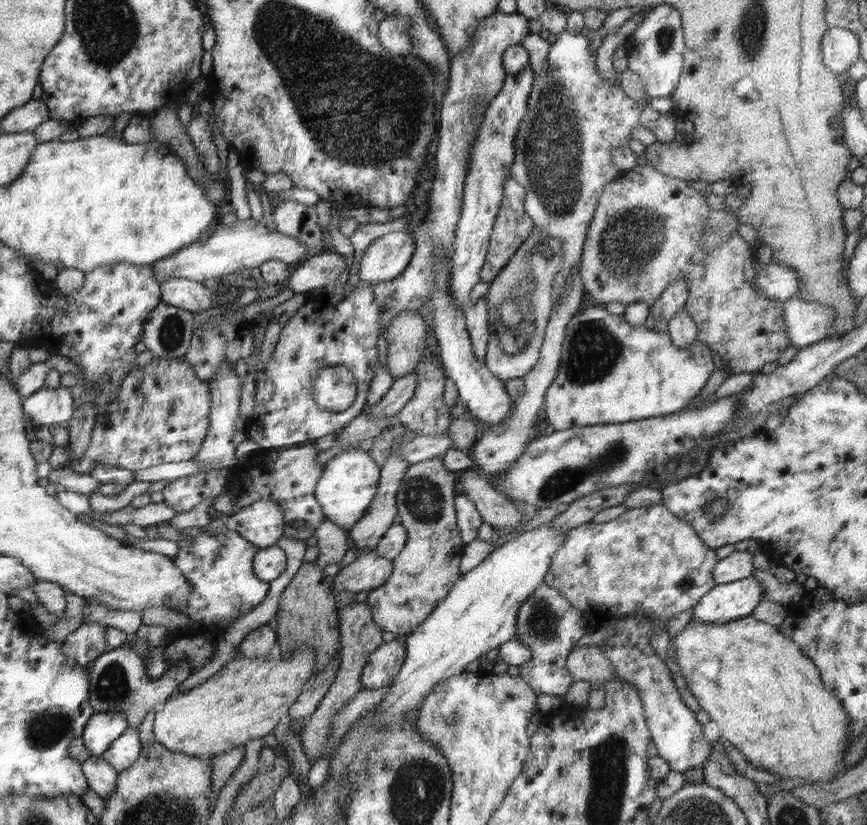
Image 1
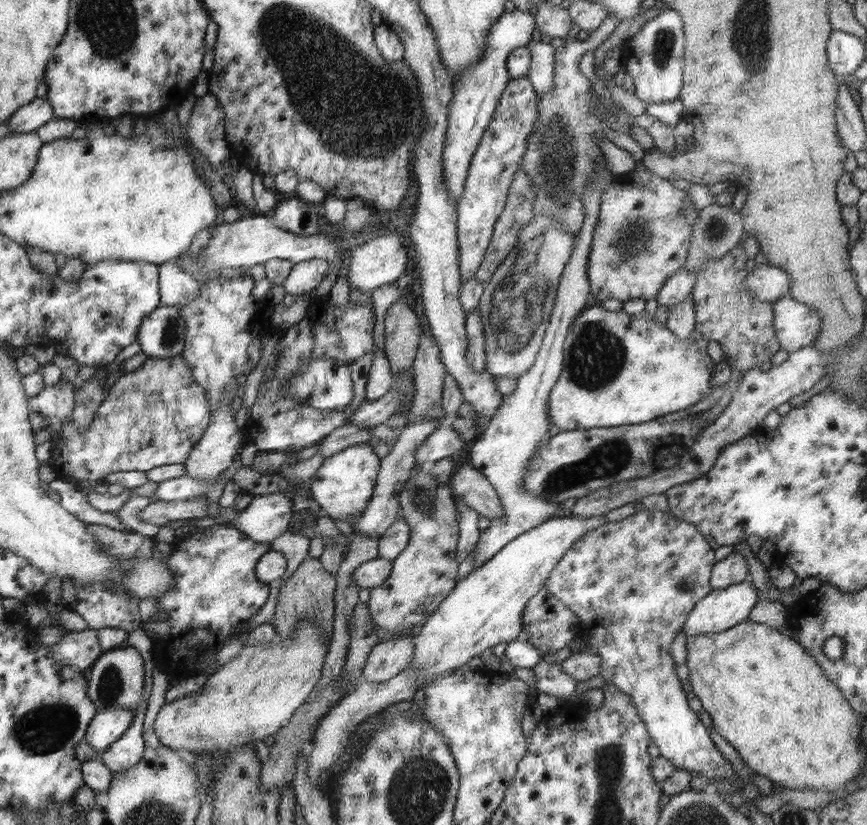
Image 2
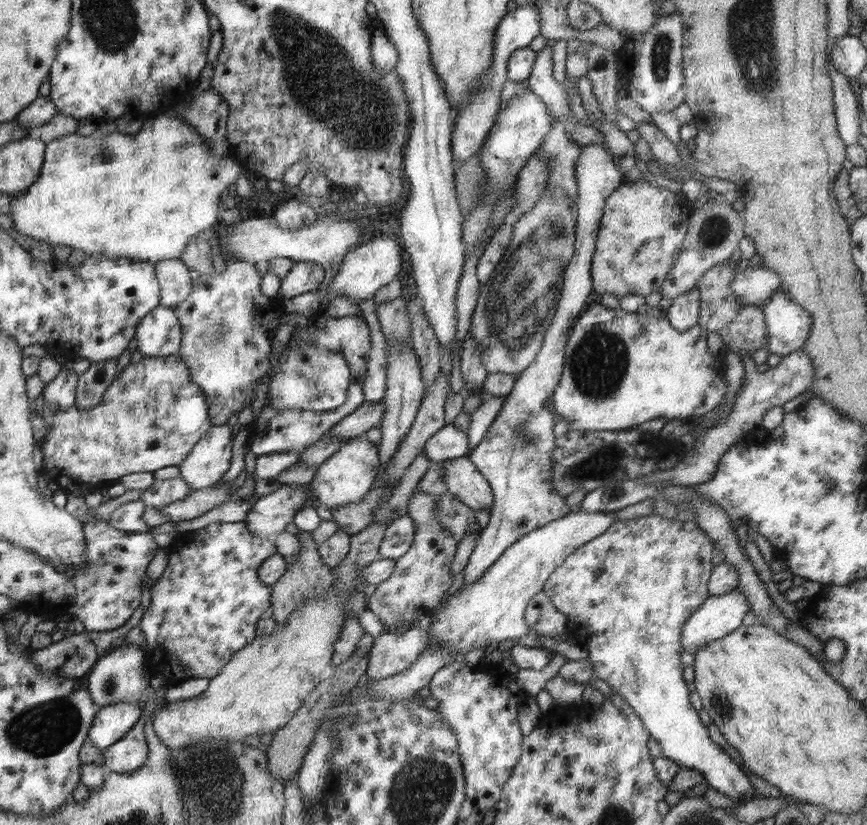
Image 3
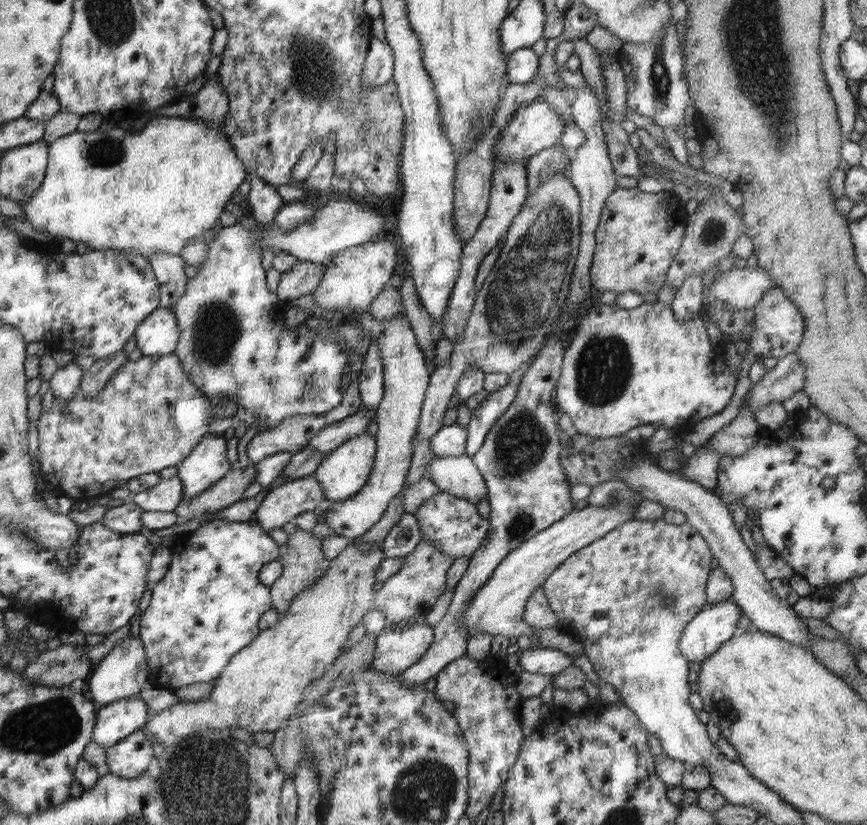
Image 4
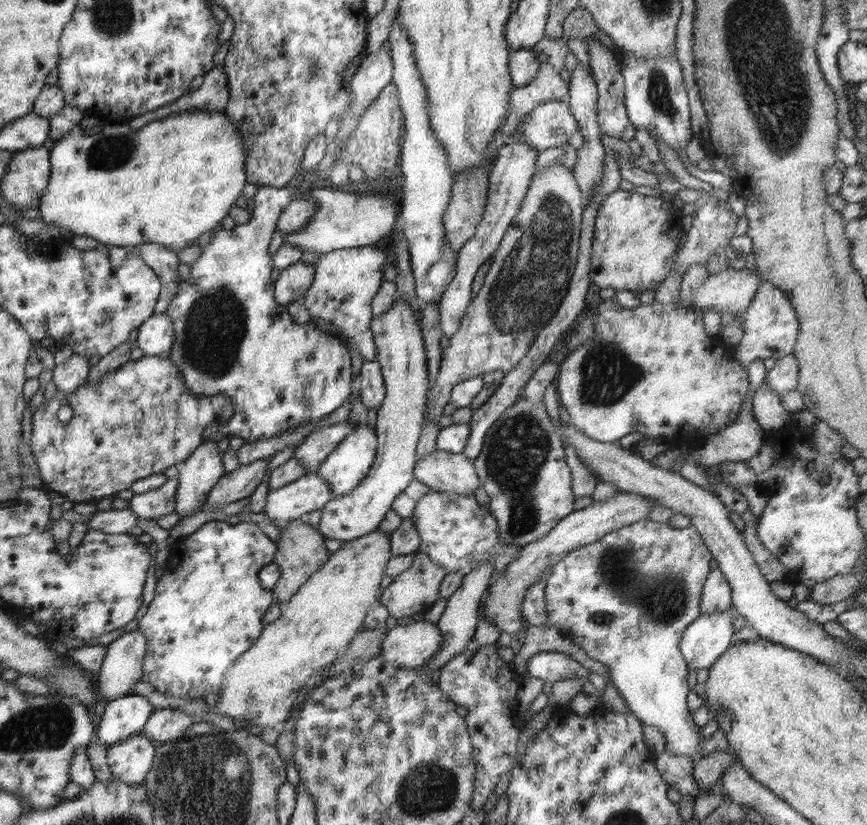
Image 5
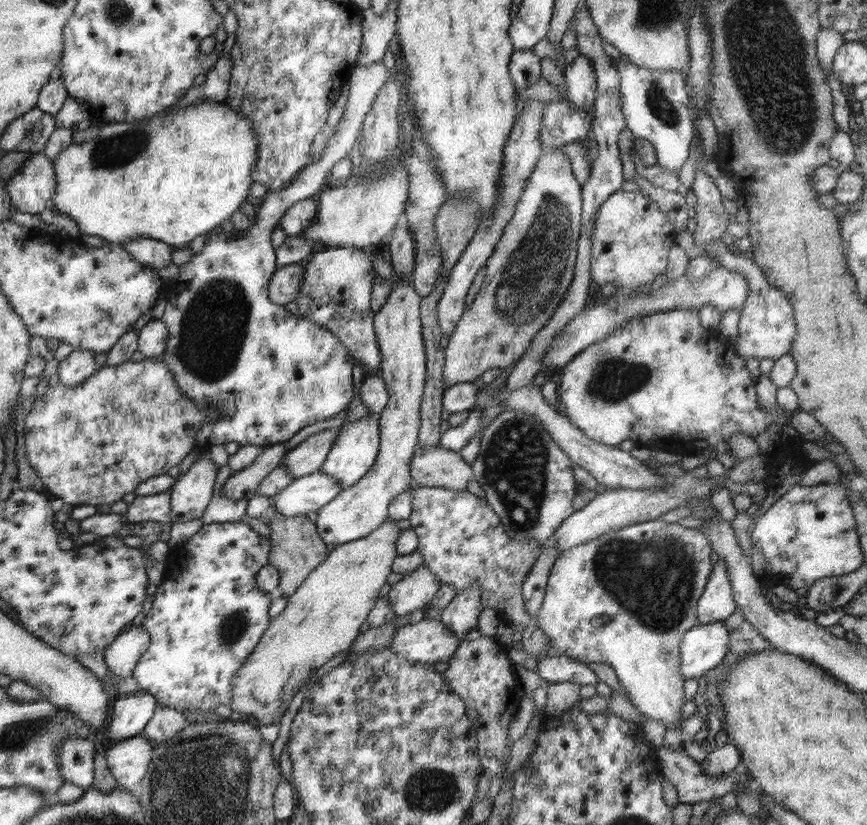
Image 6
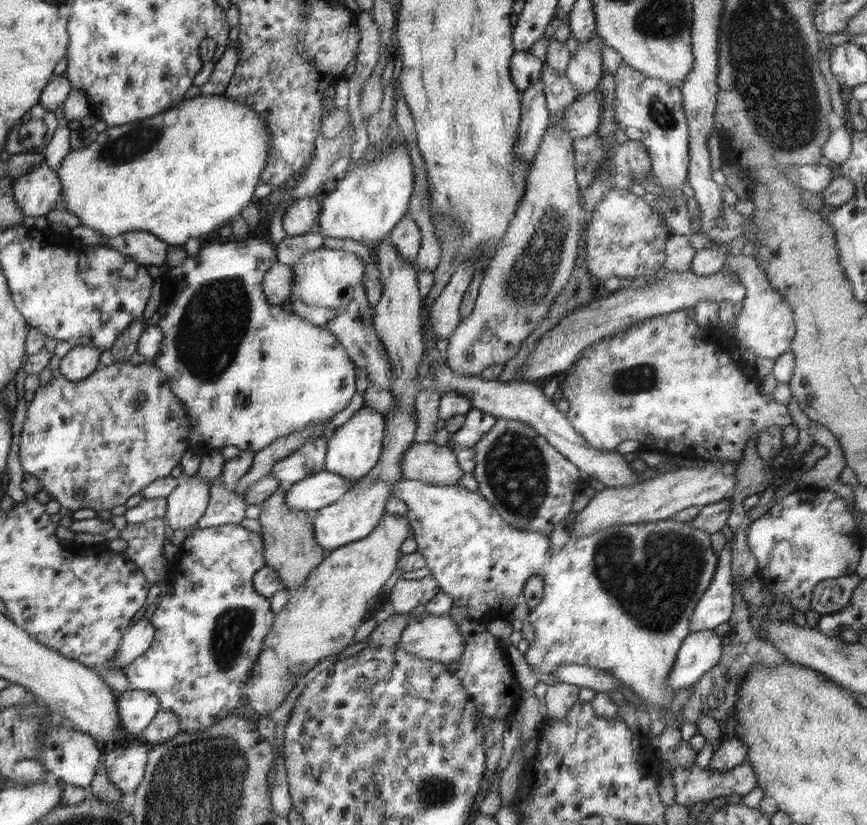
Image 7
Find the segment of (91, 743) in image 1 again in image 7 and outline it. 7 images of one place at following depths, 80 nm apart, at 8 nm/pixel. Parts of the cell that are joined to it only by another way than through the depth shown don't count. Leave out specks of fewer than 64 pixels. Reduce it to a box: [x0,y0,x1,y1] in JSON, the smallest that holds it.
[118,689,161,738]

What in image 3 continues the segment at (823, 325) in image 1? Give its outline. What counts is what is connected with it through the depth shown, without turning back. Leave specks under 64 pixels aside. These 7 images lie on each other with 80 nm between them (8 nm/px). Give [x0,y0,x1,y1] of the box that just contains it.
[761,290,813,357]

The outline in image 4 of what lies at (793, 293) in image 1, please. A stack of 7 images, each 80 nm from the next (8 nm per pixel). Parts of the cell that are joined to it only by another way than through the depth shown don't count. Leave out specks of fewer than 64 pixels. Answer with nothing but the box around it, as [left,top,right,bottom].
[703,267,774,310]

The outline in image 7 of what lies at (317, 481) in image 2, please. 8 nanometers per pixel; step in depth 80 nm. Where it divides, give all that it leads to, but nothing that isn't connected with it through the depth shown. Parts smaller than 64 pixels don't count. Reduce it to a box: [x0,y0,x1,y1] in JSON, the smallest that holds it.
[325,405,386,480]

